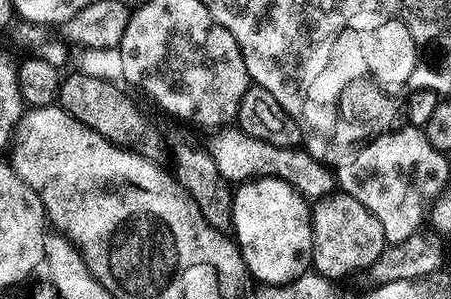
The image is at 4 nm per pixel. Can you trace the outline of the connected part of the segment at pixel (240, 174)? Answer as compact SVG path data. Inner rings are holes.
M227 125L215 130L214 144L208 150L216 161L218 172L234 185L241 185L252 179L283 179L292 185L308 201L317 201L331 194L336 187L336 175L325 163L316 161L301 146L277 147L268 141L260 141L256 137L248 137L248 133L239 131L237 126Z

